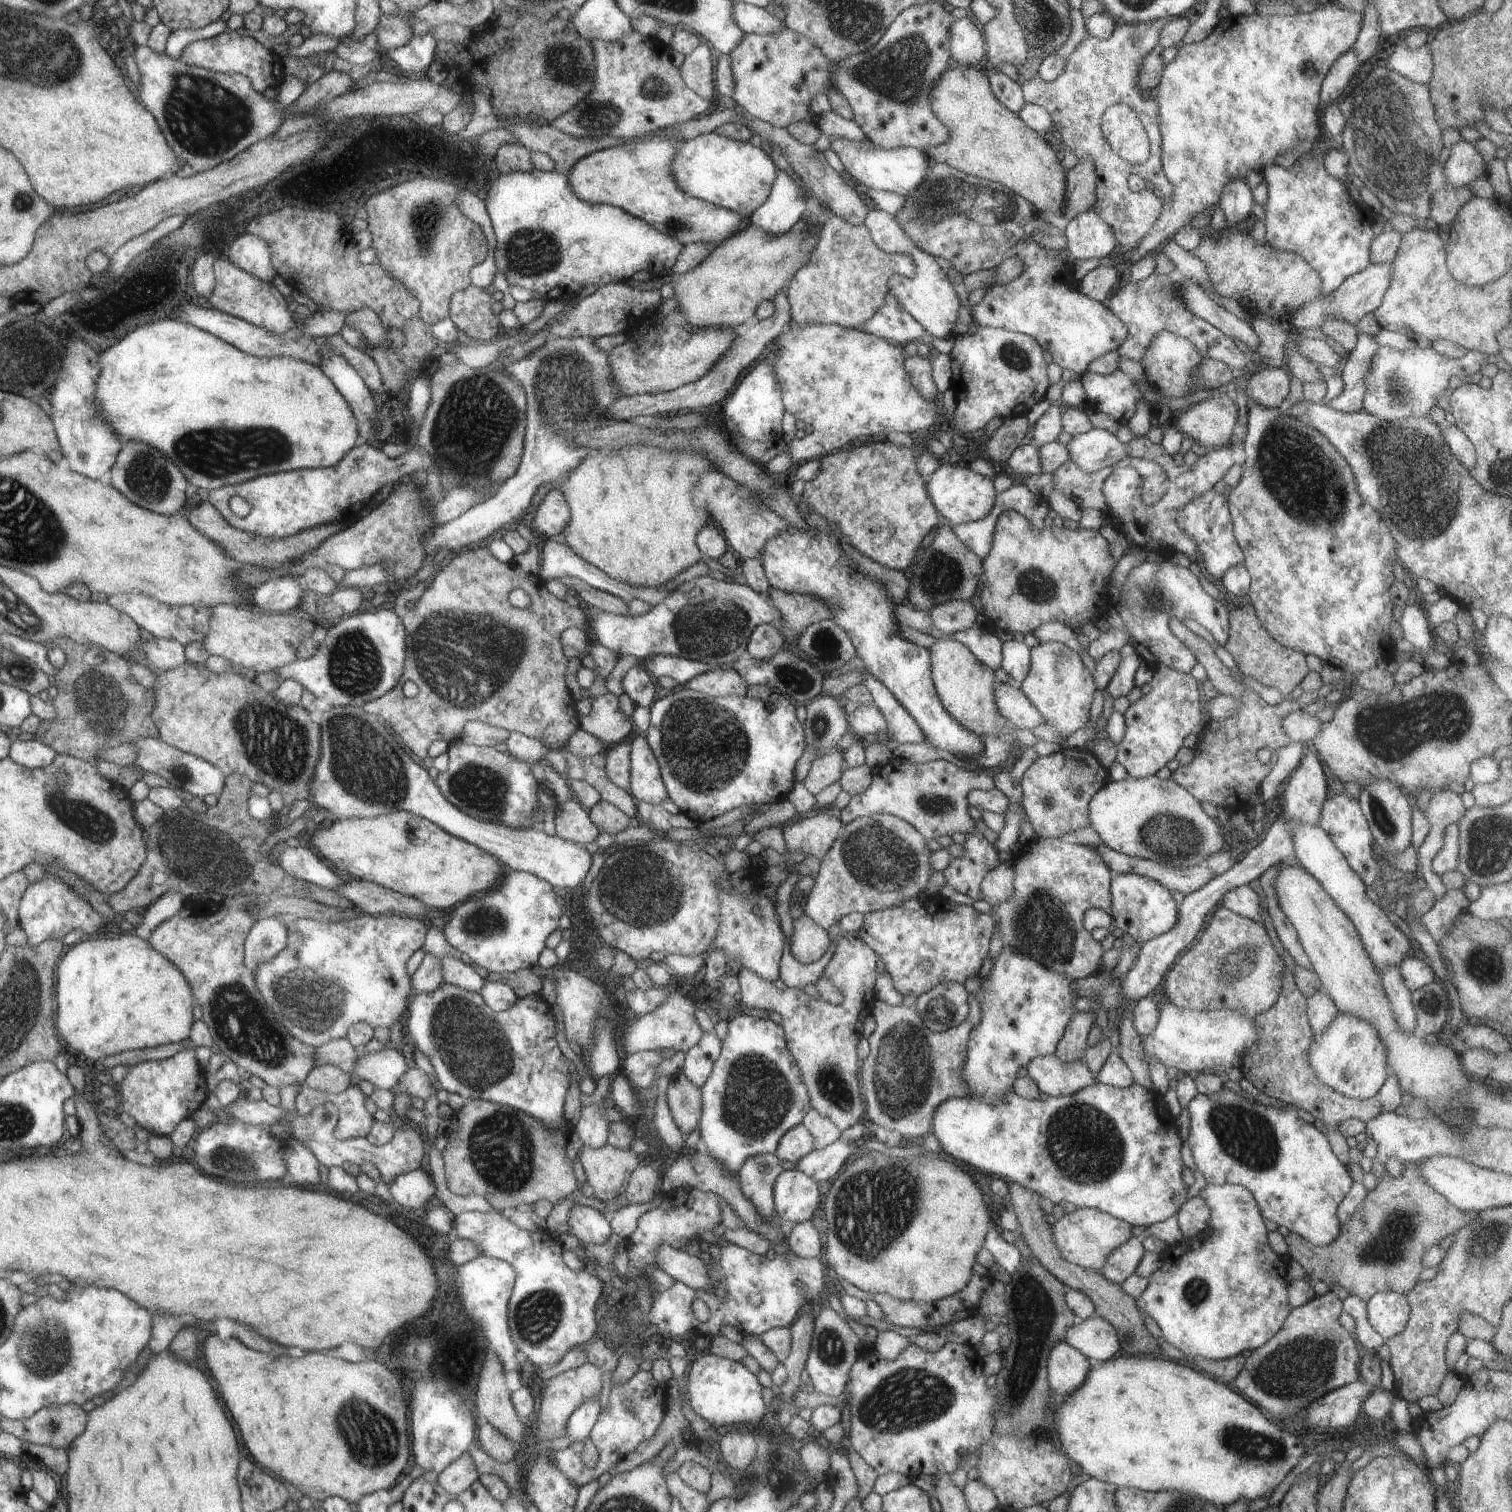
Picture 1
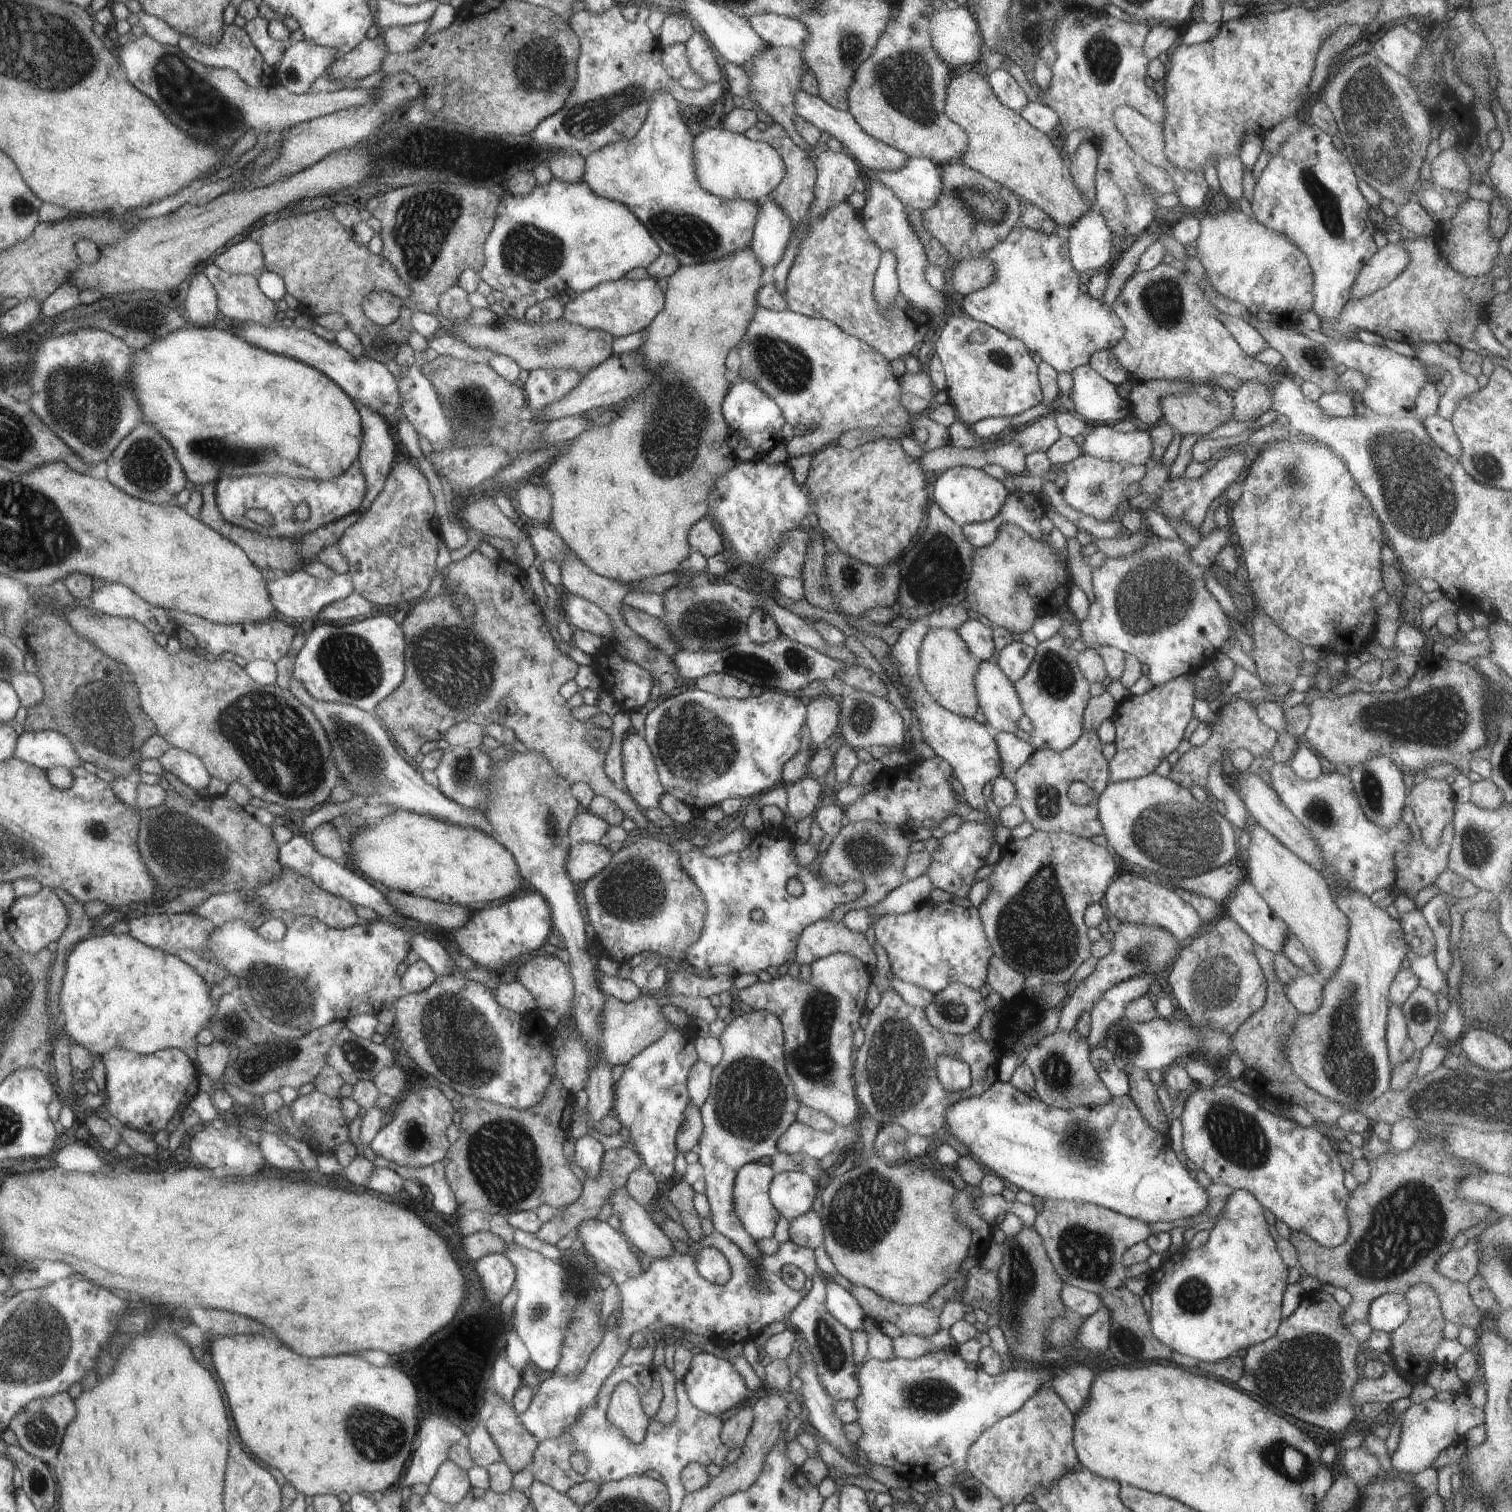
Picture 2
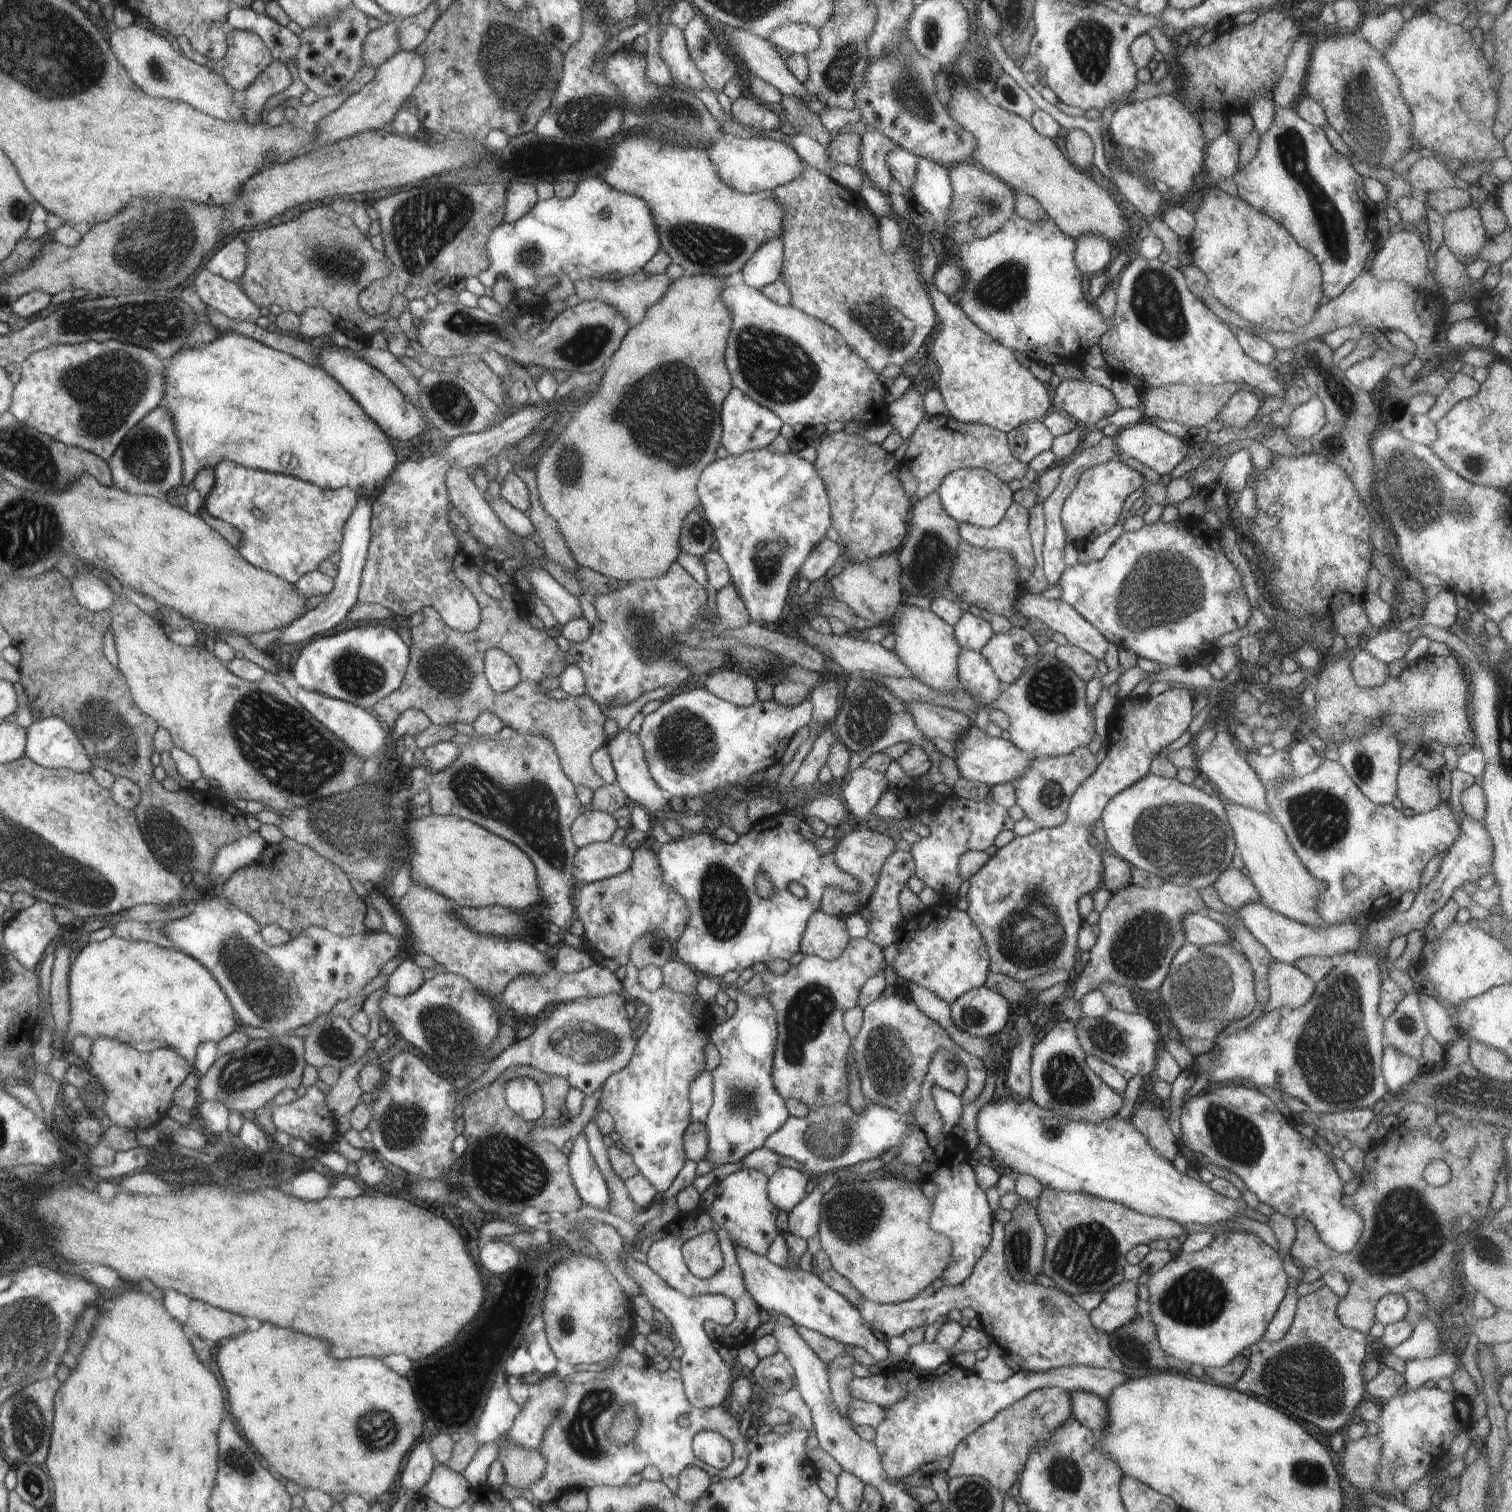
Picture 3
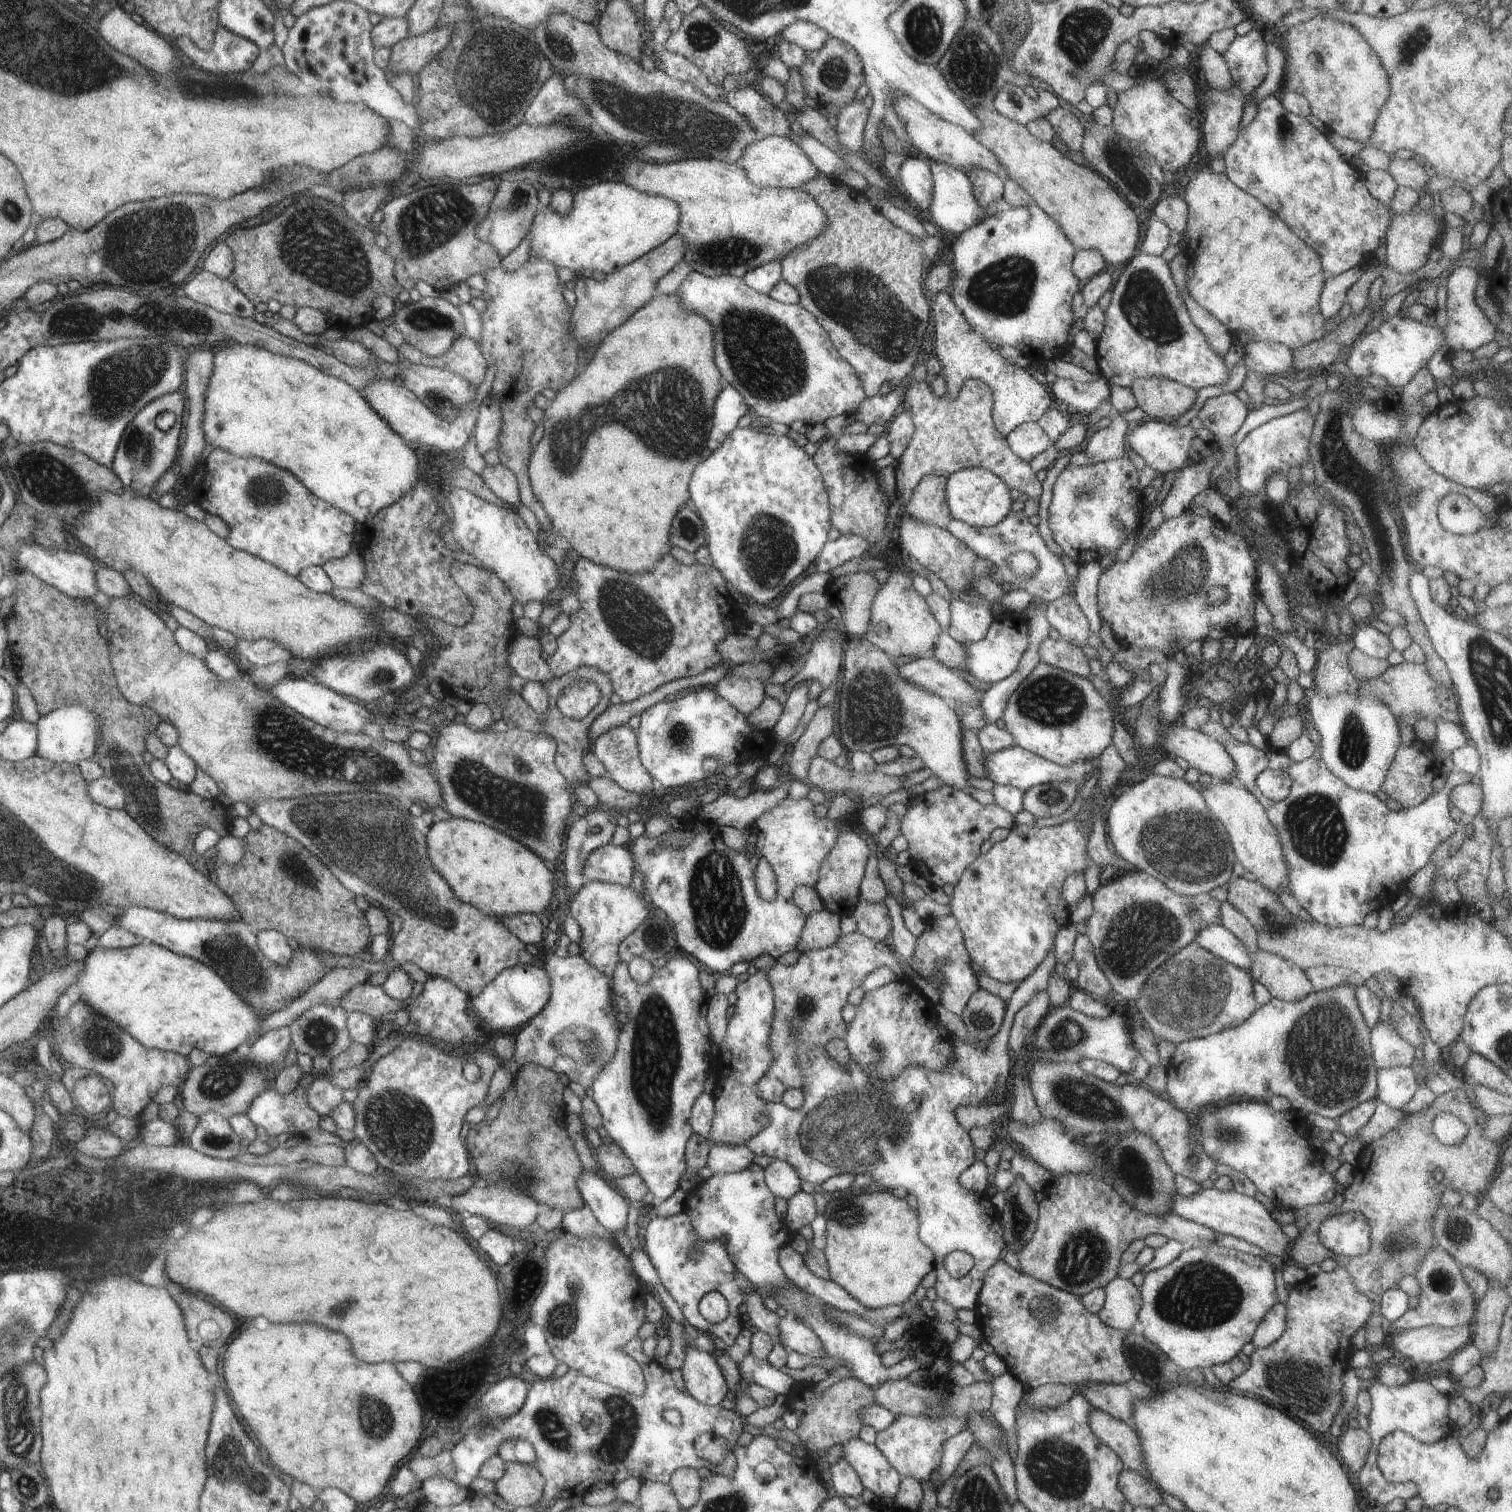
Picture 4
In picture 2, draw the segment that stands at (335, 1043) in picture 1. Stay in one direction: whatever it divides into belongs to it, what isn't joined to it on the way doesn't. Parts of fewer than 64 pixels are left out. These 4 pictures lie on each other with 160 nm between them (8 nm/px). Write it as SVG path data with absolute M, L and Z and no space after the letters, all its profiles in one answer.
M345 1021L330 1023L326 1027L317 1028L301 1039L287 1041L275 1038L274 1041L256 1045L249 1051L238 1054L236 1063L226 1068L225 1074L230 1082L246 1090L253 1096L264 1096L267 1092L278 1091L282 1086L291 1086L298 1089L306 1082L312 1082L326 1066L330 1047L342 1029L346 1029Z

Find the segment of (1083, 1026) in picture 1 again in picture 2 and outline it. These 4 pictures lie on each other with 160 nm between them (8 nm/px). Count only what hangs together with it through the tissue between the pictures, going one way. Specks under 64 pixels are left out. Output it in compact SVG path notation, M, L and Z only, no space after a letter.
M1120 923L1120 932L1114 932L1114 939L1110 942L1111 952L1098 960L1095 970L1086 979L1074 985L1074 994L1069 996L1059 1016L1057 1030L1071 1033L1077 1030L1077 1022L1083 1012L1090 1012L1099 998L1119 982L1152 973L1154 976L1167 968L1168 962L1176 954L1178 940L1172 933L1155 929L1146 925Z

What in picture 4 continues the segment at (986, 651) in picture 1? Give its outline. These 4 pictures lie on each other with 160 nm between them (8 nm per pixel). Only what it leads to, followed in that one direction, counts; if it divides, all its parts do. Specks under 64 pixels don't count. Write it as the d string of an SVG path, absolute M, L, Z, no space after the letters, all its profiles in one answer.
M971 592L972 594L974 594L974 602L971 604L961 601L955 595L951 600L949 608L951 610L951 625L947 632L955 641L961 642L963 645L981 641L995 619L995 616L990 611L993 603L988 602L988 600L976 592Z

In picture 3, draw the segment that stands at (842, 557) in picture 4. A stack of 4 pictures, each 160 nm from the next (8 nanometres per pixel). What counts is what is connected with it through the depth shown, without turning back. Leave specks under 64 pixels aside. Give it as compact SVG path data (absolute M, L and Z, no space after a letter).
M824 537L803 560L802 566L798 569L798 576L803 576L811 583L825 576L828 569L834 562L843 557L843 548L828 537Z

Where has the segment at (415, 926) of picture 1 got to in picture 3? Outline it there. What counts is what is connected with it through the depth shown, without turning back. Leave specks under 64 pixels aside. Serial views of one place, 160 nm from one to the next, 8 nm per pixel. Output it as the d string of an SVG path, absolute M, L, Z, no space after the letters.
M217 892L205 893L187 916L165 925L174 948L201 961L228 994L230 1004L241 1027L264 1028L277 1036L288 1035L299 1026L309 1026L314 1019L330 1013L337 1002L356 996L368 982L374 980L382 966L400 954L403 944L386 931L354 936L338 936L319 926L310 925L294 933L286 944L270 946L261 935L261 927L246 911L231 905Z

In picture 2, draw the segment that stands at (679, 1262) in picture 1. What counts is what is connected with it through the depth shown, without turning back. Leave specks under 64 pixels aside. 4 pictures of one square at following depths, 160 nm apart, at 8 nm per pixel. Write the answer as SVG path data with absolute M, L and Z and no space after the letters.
M617 1189L607 1200L621 1222L621 1232L629 1243L652 1259L665 1259L676 1252L672 1240L651 1219L650 1208L634 1200L626 1189Z

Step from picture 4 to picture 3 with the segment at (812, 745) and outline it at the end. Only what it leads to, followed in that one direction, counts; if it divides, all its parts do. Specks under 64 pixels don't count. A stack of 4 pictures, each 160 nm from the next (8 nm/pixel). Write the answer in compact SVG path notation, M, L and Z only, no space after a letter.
M830 727L821 730L821 733L816 737L812 750L808 756L801 761L798 772L794 775L791 782L791 787L802 786L802 784L812 784L819 779L820 769L827 764L827 758L832 748L832 743L837 740L830 730Z

